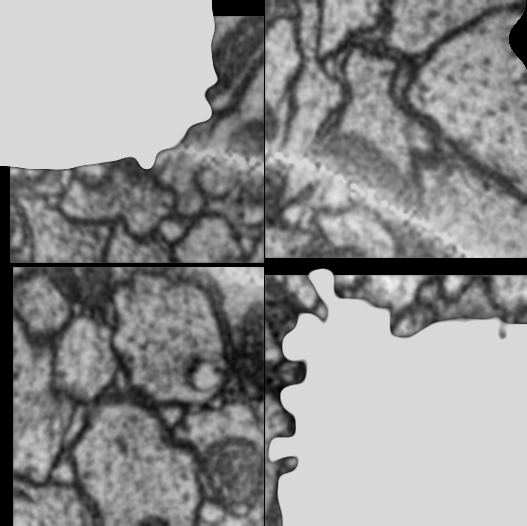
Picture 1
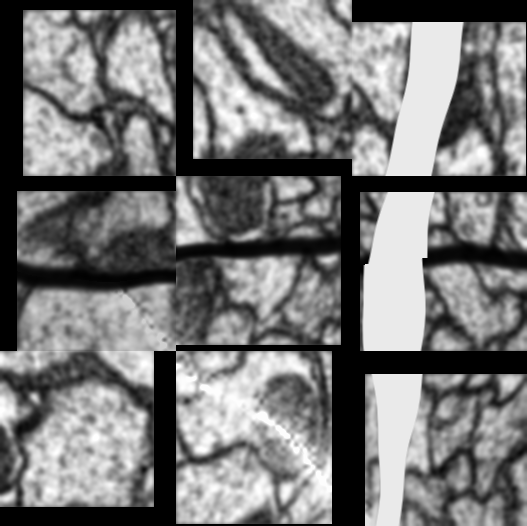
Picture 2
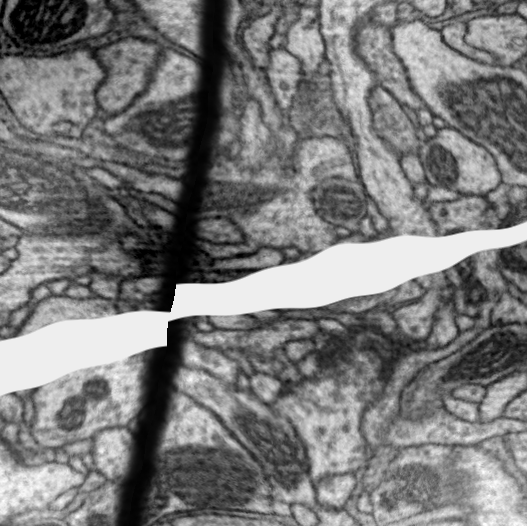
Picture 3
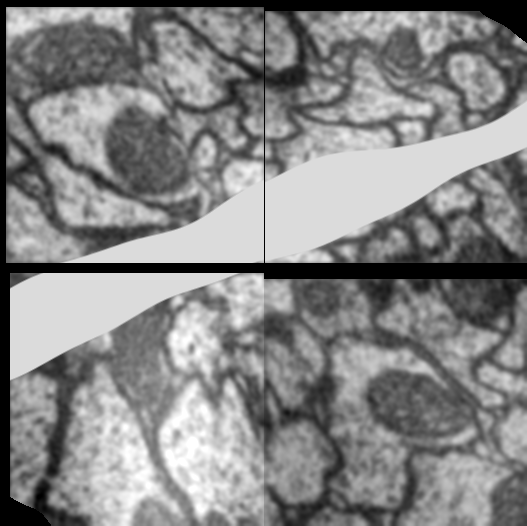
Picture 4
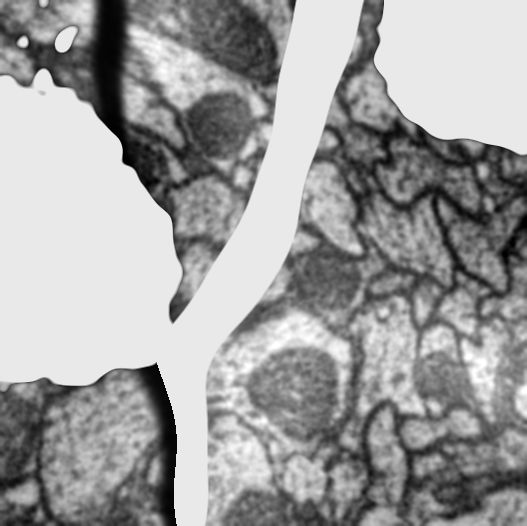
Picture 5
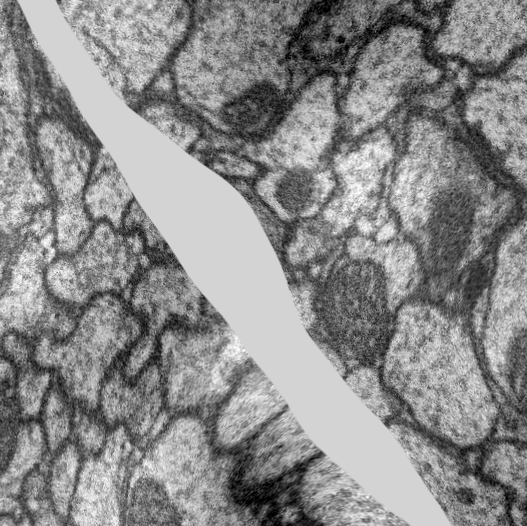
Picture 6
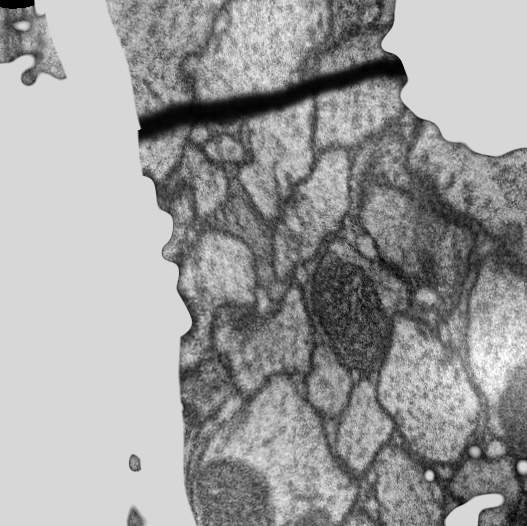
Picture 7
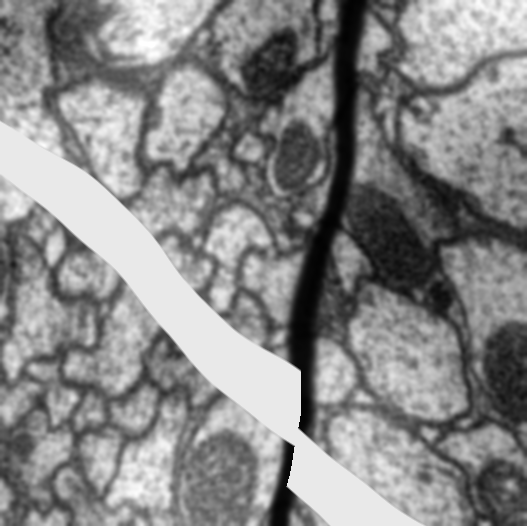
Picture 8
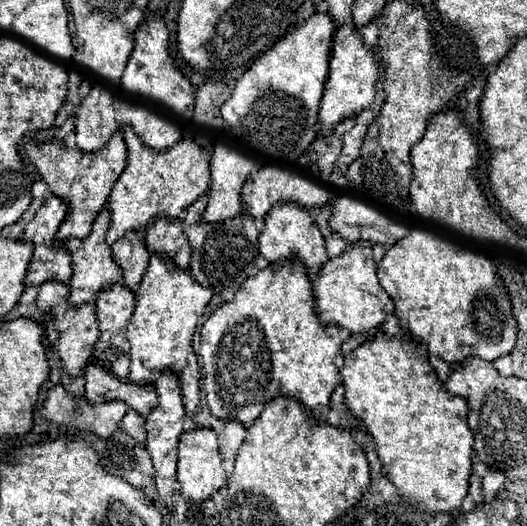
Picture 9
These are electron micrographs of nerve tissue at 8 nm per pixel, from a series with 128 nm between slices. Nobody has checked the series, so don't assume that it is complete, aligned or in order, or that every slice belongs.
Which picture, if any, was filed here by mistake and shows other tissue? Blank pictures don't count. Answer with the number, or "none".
3

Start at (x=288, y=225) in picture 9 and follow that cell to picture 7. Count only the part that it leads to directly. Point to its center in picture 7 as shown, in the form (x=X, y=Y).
(x=329, y=387)

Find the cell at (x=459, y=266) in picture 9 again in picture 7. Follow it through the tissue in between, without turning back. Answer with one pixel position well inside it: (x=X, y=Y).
(x=427, y=394)

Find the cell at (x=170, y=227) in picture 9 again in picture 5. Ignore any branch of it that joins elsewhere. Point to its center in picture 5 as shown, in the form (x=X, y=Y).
(x=393, y=280)

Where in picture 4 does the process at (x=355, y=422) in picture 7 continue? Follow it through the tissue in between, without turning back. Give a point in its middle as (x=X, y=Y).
(x=294, y=470)

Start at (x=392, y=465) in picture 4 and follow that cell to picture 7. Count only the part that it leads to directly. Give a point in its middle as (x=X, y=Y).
(x=264, y=477)

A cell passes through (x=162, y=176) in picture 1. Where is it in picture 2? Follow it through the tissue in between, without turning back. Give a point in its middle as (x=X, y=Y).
(x=332, y=181)

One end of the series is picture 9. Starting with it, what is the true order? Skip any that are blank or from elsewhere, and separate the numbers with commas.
9, 5, 4, 1, 2, 8, 6, 7

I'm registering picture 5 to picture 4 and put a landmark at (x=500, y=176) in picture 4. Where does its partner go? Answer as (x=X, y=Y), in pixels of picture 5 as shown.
(x=514, y=359)

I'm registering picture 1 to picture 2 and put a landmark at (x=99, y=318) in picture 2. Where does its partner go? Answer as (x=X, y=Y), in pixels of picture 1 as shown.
(x=151, y=331)

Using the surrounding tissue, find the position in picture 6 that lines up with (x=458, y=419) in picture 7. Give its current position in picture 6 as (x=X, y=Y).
(x=476, y=410)

